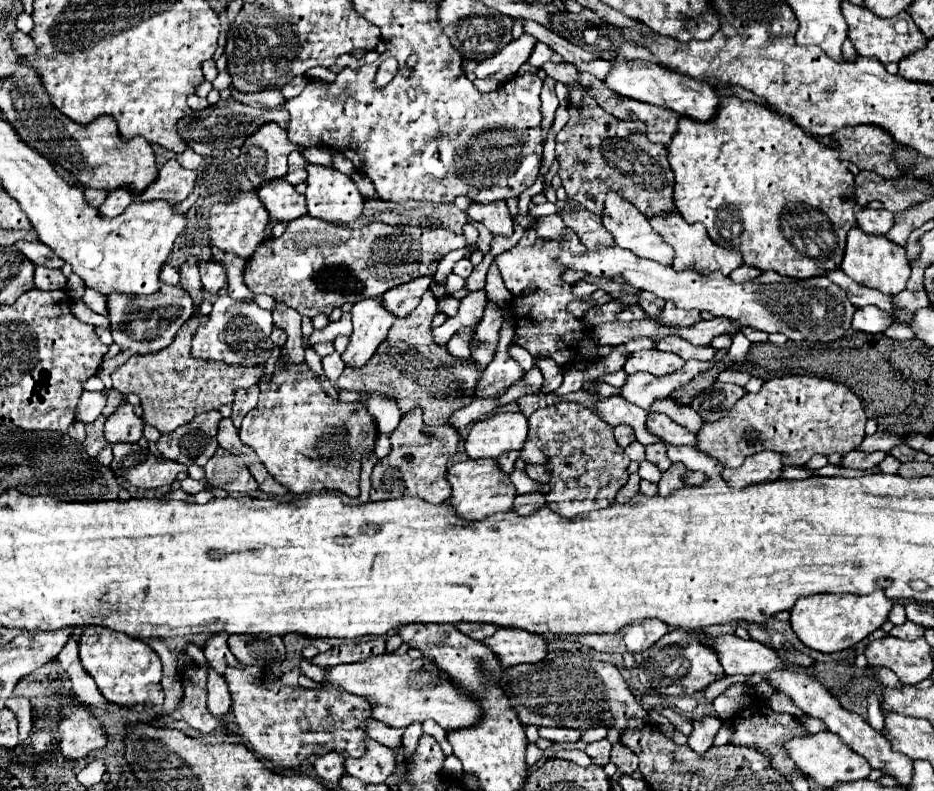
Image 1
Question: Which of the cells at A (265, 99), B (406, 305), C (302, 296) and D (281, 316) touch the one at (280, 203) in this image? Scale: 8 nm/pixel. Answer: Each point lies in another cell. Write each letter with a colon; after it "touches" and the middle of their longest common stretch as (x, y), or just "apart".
A: apart
B: apart
C: touches (297, 218)
D: apart

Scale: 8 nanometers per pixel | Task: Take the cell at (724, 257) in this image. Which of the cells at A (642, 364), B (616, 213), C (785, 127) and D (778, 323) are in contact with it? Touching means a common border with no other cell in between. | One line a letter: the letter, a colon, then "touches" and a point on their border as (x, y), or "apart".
A: apart
B: touches (663, 239)
C: touches (710, 236)
D: touches (699, 271)

